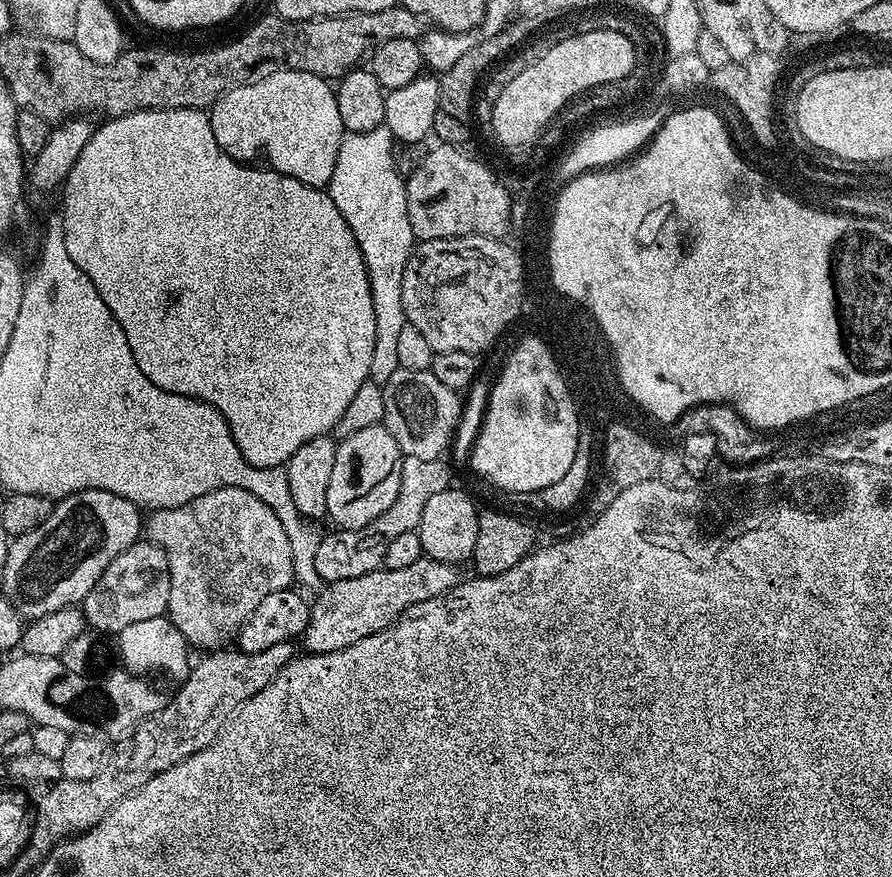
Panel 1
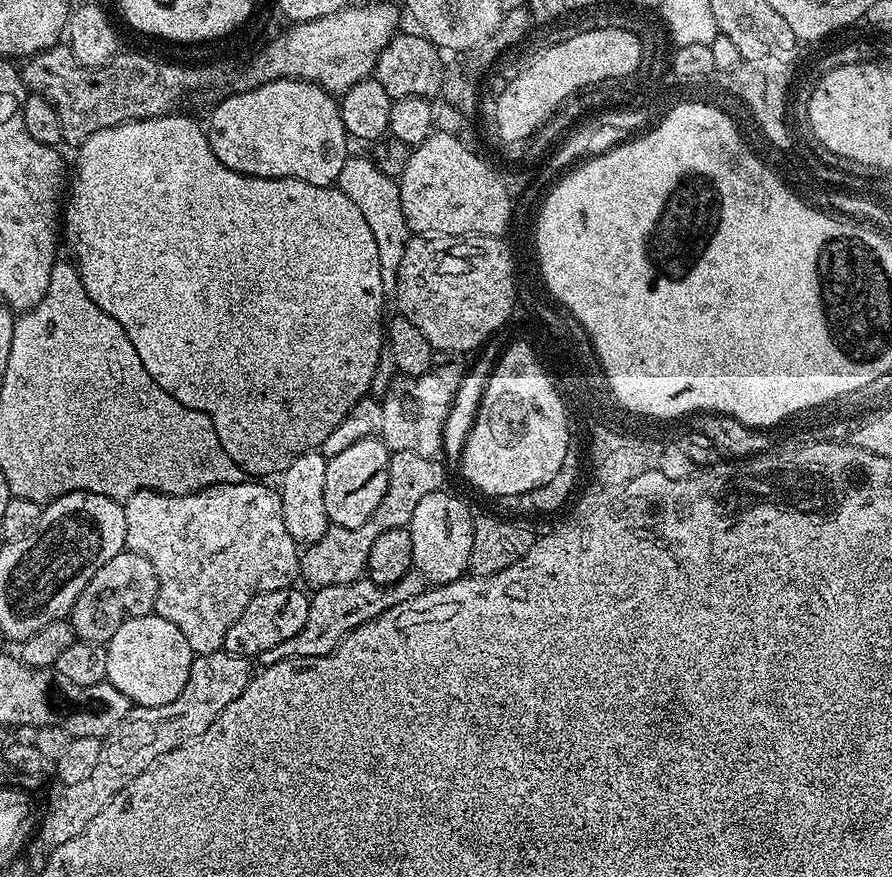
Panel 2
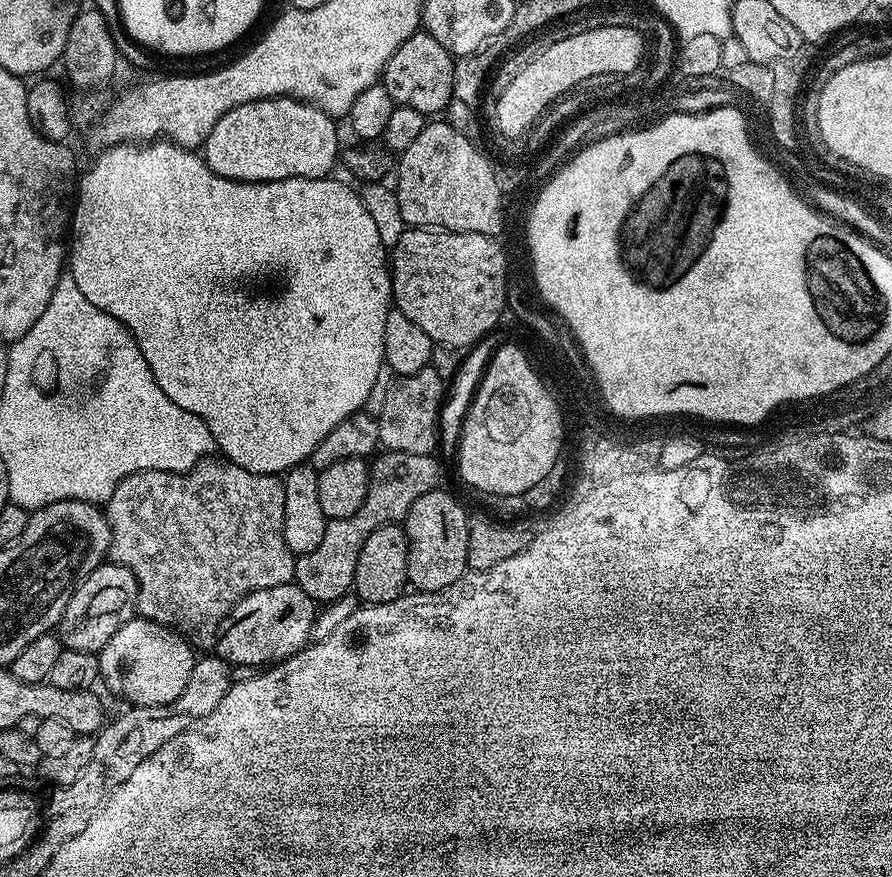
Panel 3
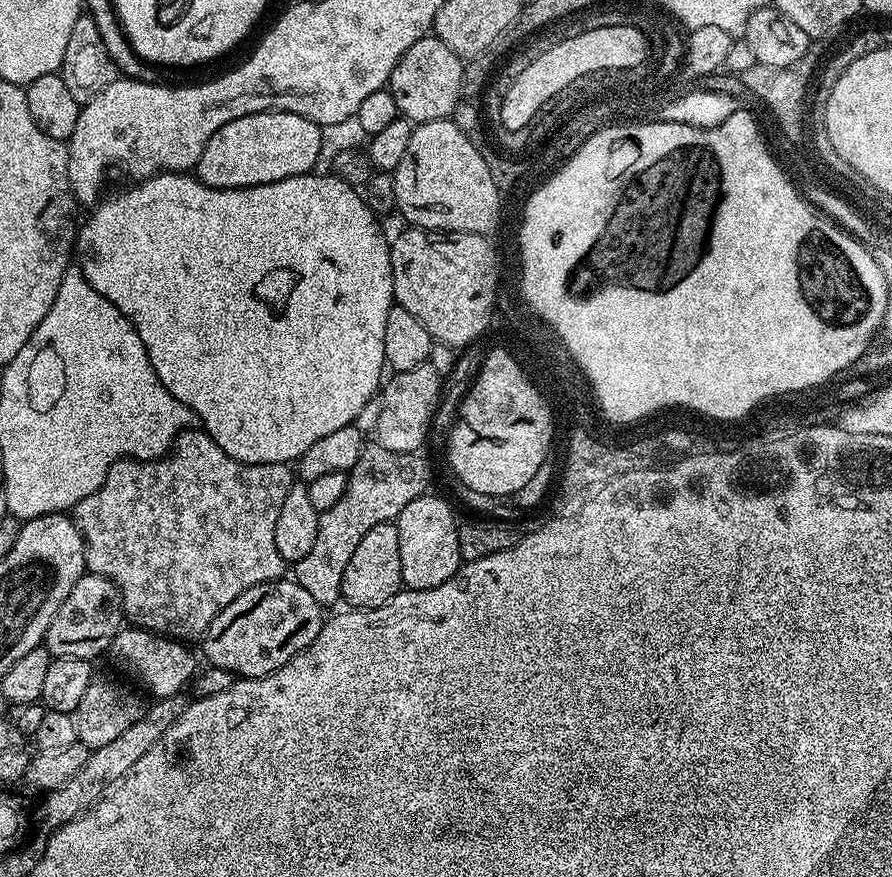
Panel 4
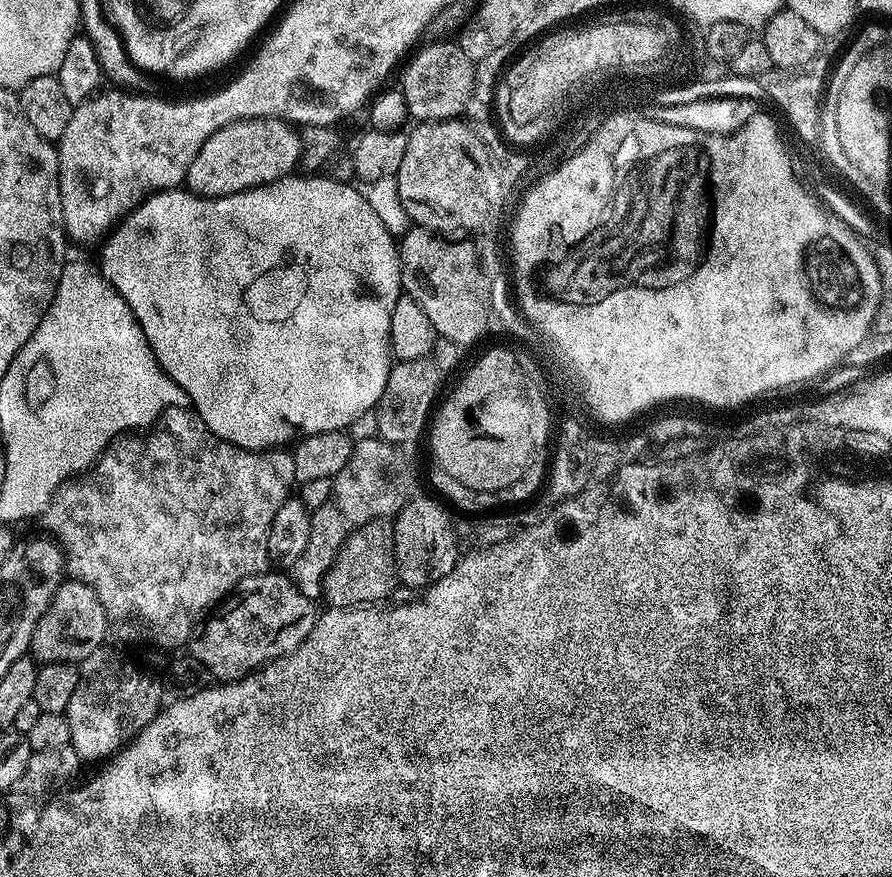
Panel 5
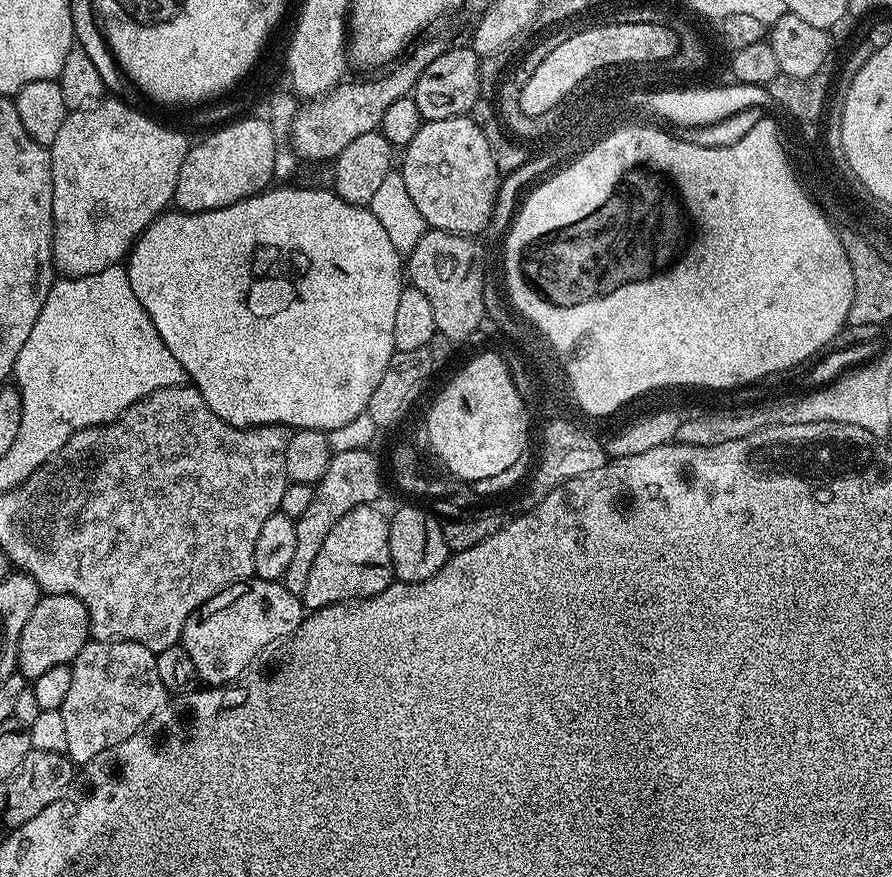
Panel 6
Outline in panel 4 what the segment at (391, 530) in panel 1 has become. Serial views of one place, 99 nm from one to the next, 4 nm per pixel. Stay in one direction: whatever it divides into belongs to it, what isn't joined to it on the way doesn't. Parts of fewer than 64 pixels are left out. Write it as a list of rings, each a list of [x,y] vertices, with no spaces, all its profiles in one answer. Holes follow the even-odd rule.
[[[369,443],[364,449],[362,458],[347,473],[345,492],[330,506],[320,513],[318,522],[318,538],[314,538],[314,546],[306,558],[295,561],[294,579],[302,590],[314,597],[314,602],[328,606],[341,599],[342,574],[346,574],[346,566],[354,550],[358,550],[358,542],[374,530],[374,526],[395,521],[396,516],[414,498],[425,495],[428,488],[428,464],[423,455],[414,452],[395,452],[386,450],[381,444]]]

